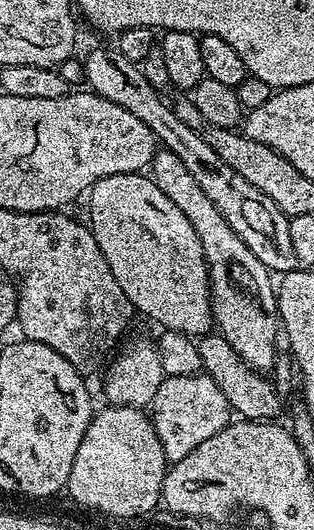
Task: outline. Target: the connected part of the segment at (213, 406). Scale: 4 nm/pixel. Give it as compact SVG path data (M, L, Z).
M164 376L157 393L150 403L150 419L162 442L164 456L169 462L186 458L206 438L218 434L233 419L232 407L226 402L226 394L214 383L214 378L195 376Z

